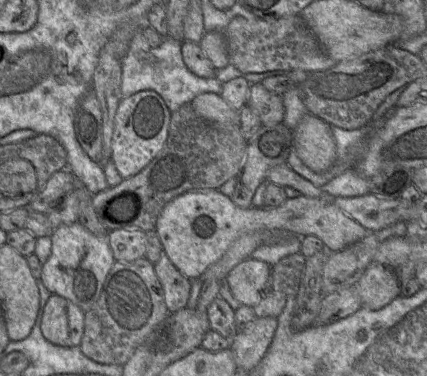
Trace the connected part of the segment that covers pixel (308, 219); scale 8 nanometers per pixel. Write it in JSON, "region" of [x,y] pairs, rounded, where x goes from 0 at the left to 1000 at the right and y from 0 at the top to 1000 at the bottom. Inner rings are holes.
{"region":[[[464,505],[464,508],[443,508],[426,513],[412,524],[407,524],[403,532],[398,532],[386,548],[379,553],[377,564],[372,566],[372,574],[363,593],[363,614],[368,620],[368,628],[372,633],[372,641],[379,652],[379,662],[389,681],[396,686],[400,699],[415,713],[415,718],[431,731],[433,737],[443,742],[459,742],[466,739],[468,731],[496,702],[501,702],[508,691],[518,686],[518,681],[529,670],[529,665],[567,625],[604,612],[604,609],[651,609],[658,614],[667,614],[672,620],[684,620],[689,625],[698,625],[700,630],[712,630],[717,625],[735,625],[749,633],[756,646],[761,649],[761,662],[768,668],[768,673],[778,670],[792,670],[810,657],[838,644],[848,633],[852,633],[864,614],[852,606],[843,593],[838,593],[834,585],[829,585],[824,577],[813,572],[808,564],[803,564],[796,553],[792,553],[775,532],[775,524],[761,521],[756,527],[733,527],[733,524],[719,524],[710,519],[700,519],[691,527],[670,529],[658,545],[646,551],[611,551],[611,553],[562,553],[557,551],[548,537],[541,535],[541,529],[527,519],[522,519],[513,505]]]}

